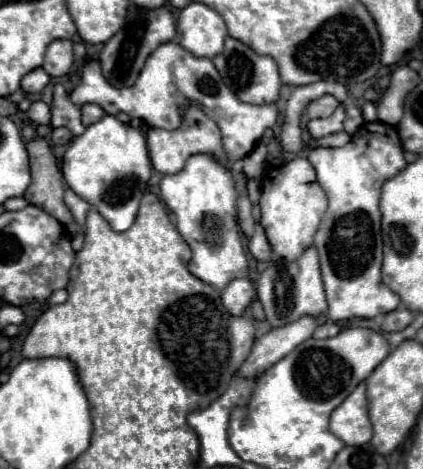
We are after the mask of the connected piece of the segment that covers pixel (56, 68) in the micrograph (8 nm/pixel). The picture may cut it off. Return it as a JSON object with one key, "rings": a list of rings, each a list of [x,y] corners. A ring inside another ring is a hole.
{"rings":[[[53,41],[47,47],[43,69],[51,77],[61,77],[61,75],[69,73],[71,65],[73,65],[73,43],[71,41]]]}

